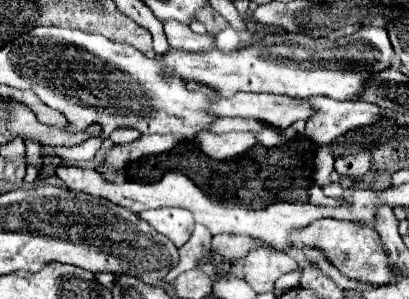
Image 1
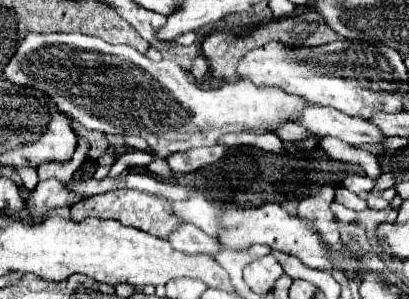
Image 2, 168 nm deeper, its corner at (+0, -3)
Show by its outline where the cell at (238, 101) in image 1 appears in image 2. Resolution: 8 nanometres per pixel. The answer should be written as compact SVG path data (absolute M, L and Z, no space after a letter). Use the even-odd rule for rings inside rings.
M308 107L304 109L304 115L296 119L296 123L304 125L316 135L332 135L350 145L376 145L386 139L386 135L374 123L360 117L348 117L332 107Z

